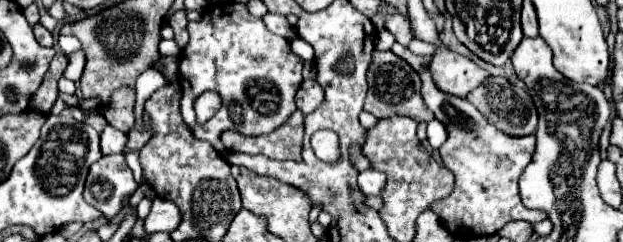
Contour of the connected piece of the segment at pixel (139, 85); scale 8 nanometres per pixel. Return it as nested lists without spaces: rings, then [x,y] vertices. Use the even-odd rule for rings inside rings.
[[[147,69],[144,71],[138,81],[136,81],[136,107],[134,107],[135,113],[135,125],[132,130],[143,129],[143,112],[144,112],[144,101],[156,91],[160,89],[162,85],[166,85],[164,77],[161,73],[155,69]]]

